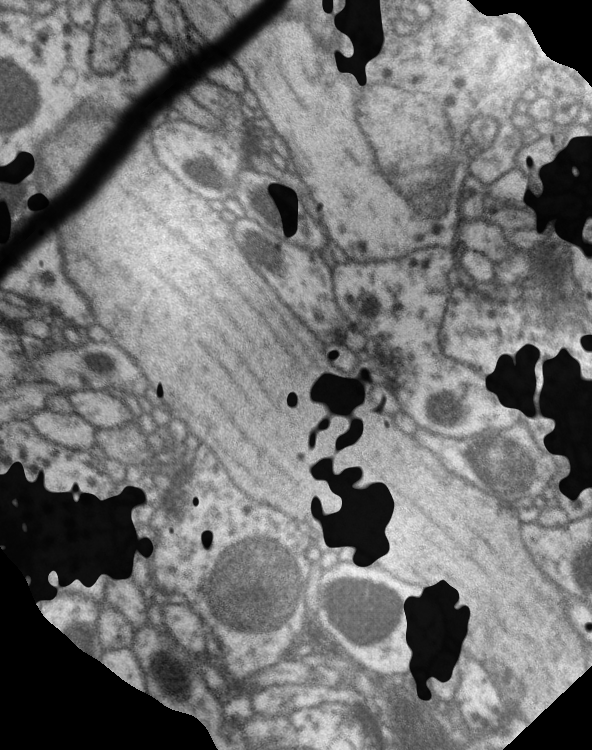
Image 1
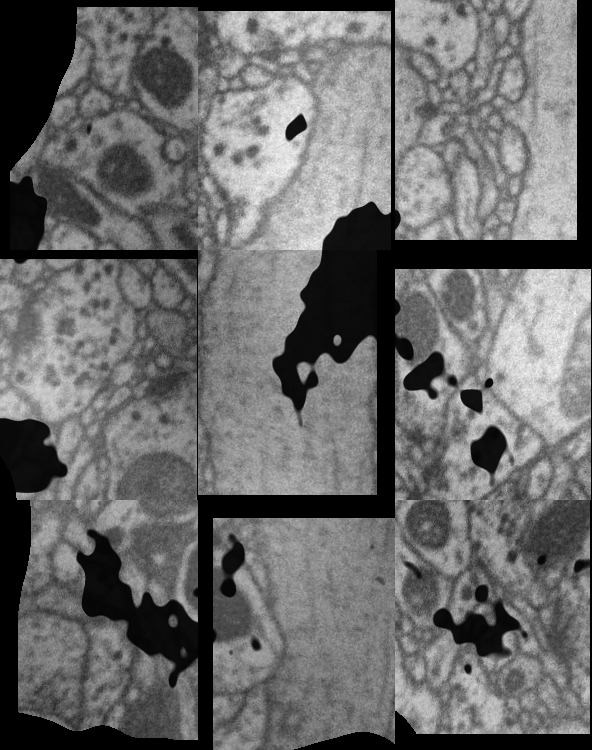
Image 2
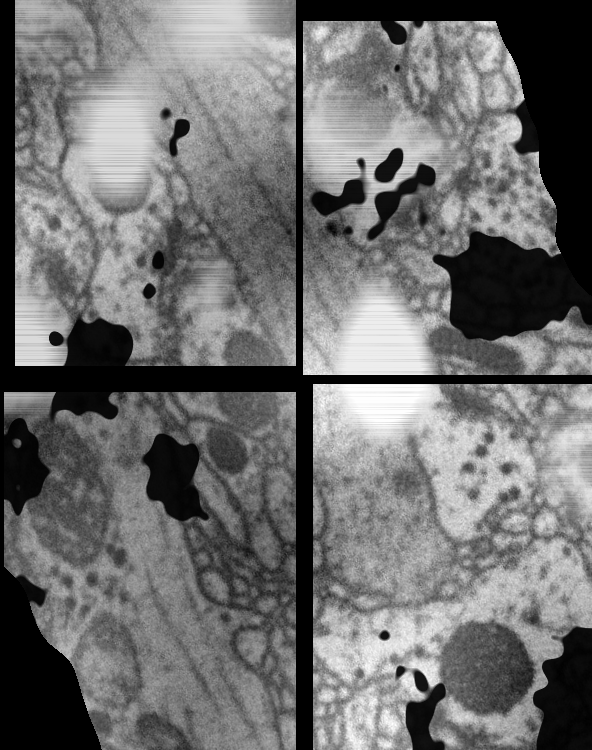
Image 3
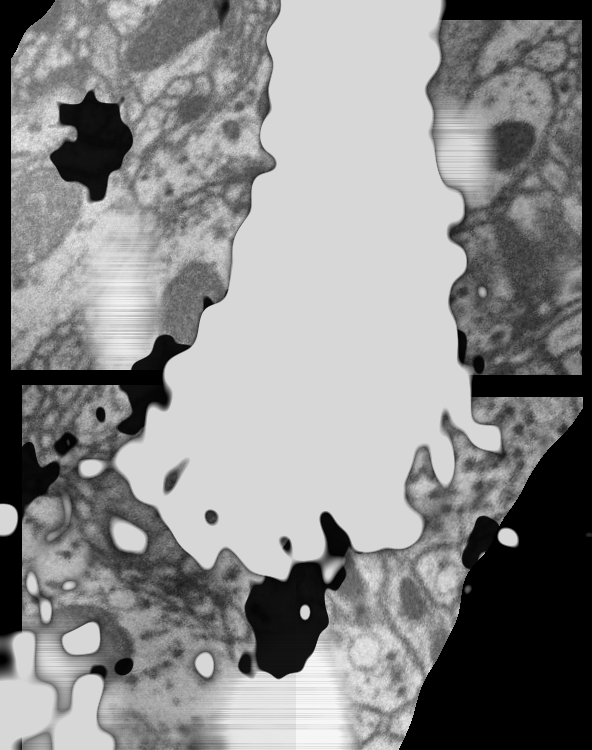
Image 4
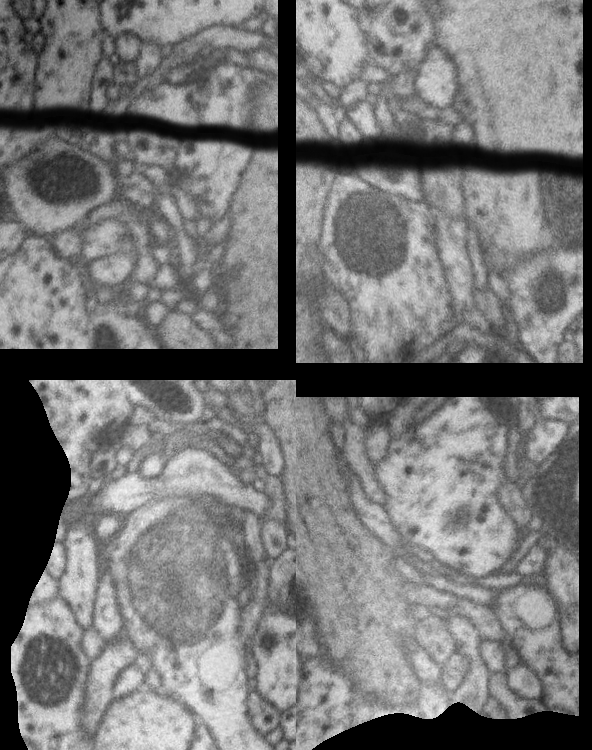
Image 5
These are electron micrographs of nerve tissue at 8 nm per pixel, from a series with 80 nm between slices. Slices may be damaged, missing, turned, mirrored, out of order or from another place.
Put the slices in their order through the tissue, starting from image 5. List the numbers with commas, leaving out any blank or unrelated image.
5, 4, 3, 2, 1

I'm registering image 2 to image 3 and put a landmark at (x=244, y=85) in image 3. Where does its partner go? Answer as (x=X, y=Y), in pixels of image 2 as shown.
(x=293, y=568)

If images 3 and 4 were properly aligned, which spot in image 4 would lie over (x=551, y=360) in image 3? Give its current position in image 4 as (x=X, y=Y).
(x=364, y=599)

